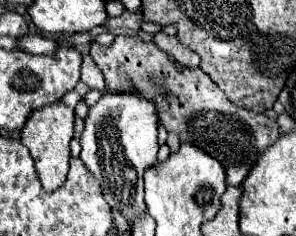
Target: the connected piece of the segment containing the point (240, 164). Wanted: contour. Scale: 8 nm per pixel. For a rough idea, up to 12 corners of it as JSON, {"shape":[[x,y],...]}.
{"shape":[[92,43],[106,89],[140,89],[160,123],[240,187],[276,121],[232,105],[152,43]]}

